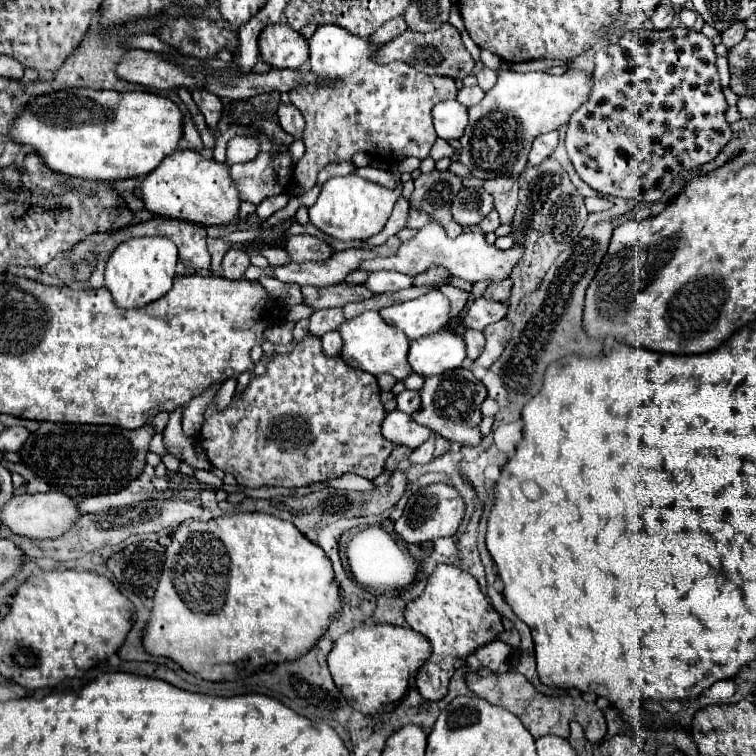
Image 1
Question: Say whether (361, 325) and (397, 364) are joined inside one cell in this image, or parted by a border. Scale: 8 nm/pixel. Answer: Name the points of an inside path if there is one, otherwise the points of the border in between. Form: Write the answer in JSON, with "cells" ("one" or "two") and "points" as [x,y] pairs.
{"cells":"one","points":[[374,353]]}

